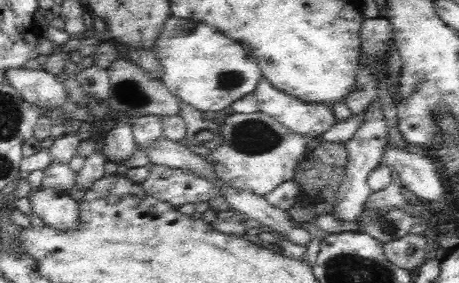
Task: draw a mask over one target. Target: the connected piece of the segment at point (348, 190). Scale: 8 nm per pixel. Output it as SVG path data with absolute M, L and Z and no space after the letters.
M378 97L369 105L365 111L364 122L360 128L352 135L352 139L348 141L346 150L349 151L349 169L346 172L345 179L341 183L341 187L336 192L336 205L334 205L334 213L332 213L338 221L354 221L358 219L358 215L362 212L363 204L366 203L369 195L372 193L367 185L369 174L381 165L384 149L388 145L388 127L385 121L382 105Z

